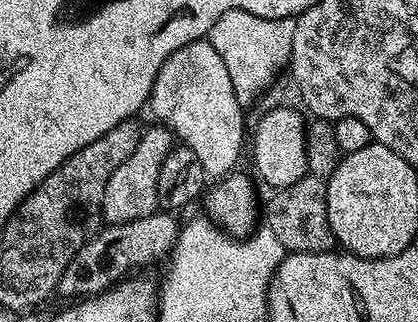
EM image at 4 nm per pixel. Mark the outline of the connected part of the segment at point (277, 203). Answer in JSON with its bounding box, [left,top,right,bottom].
[265,175,336,253]

